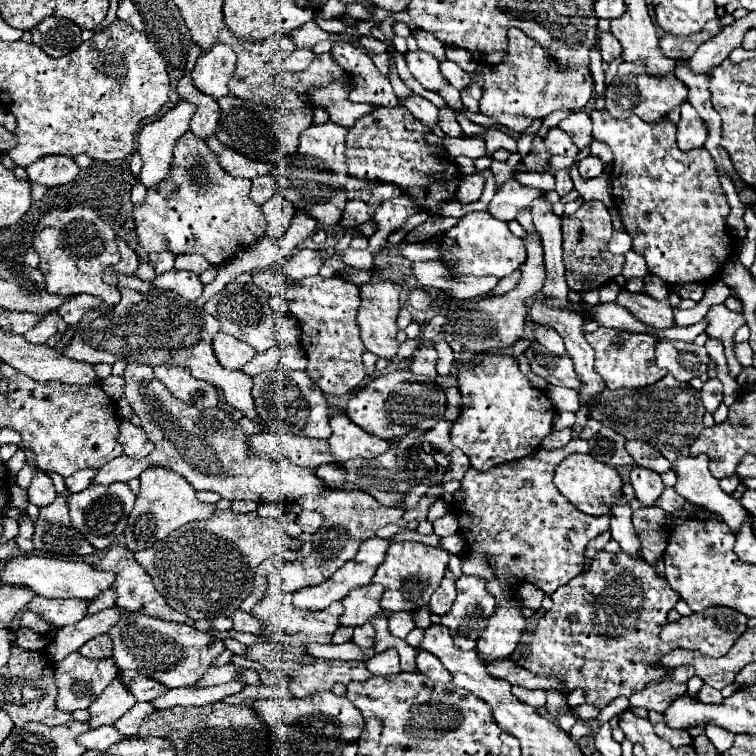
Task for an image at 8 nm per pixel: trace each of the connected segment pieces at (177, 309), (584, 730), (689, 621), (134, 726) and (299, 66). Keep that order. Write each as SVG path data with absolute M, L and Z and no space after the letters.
M122 289L120 303L98 321L92 321L88 329L74 333L70 345L66 347L66 357L86 361L86 363L144 363L150 367L170 365L170 367L188 367L194 377L204 379L218 387L228 405L242 411L244 417L262 425L252 403L252 379L244 371L224 369L212 349L212 339L220 331L218 321L208 315L204 309L196 307L176 293L150 289L148 293L132 293L132 289Z
M577 721L570 731L570 737L575 743L577 743L580 738L591 735L591 733L591 725Z
M708 607L700 613L692 613L688 617L682 617L676 623L668 623L662 631L660 631L660 639L664 643L674 643L682 649L694 649L700 651L708 657L722 657L732 645L734 641L746 631L746 617L736 611L736 609L728 609L728 607Z
M136 703L132 709L128 709L128 711L114 723L114 727L116 727L120 733L124 733L126 737L132 737L132 735L138 731L142 719L144 719L146 715L150 715L152 711L154 711L154 707L152 707L150 703Z
M296 49L286 61L284 61L284 71L288 71L288 73L300 73L300 71L304 71L310 63L312 63L312 59L314 59L314 53L310 51L310 49Z

